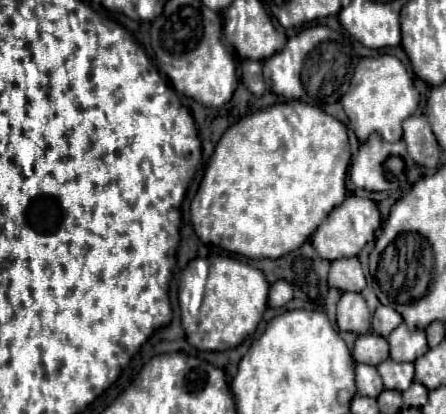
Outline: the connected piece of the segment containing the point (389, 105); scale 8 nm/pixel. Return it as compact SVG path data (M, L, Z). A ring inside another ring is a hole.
M381 54L375 58L361 58L357 64L357 70L353 74L353 82L349 92L341 98L343 110L359 138L359 142L365 142L369 134L379 132L385 140L397 142L403 136L401 122L411 116L417 110L419 104L419 92L413 84L413 78L409 76L407 68L397 56Z

